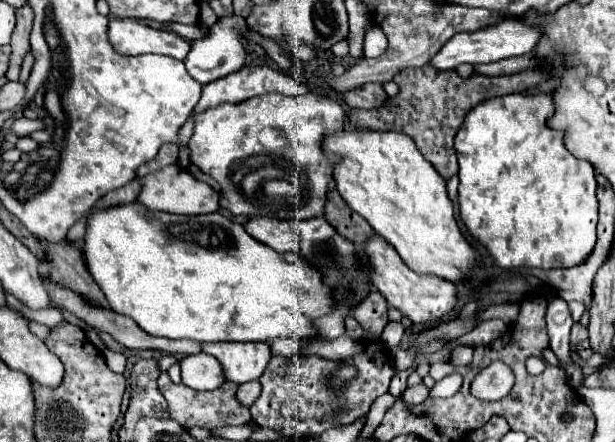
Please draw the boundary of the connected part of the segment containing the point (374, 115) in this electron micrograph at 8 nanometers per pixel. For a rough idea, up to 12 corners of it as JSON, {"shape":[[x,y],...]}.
{"shape":[[405,68],[401,92],[351,110],[355,128],[411,136],[449,180],[473,106],[545,82],[539,70],[461,78]]}

